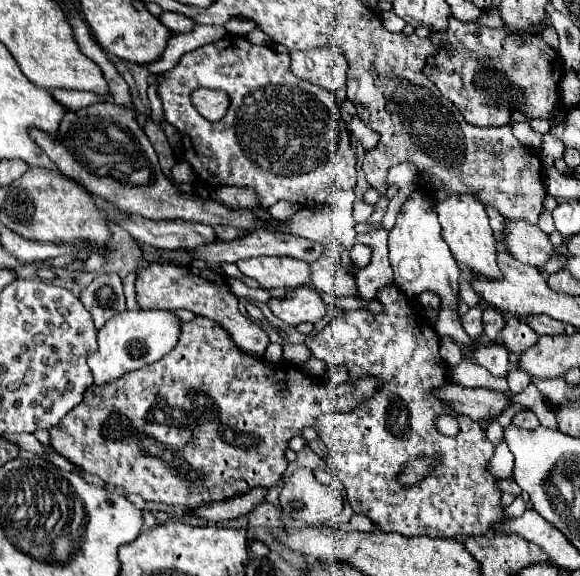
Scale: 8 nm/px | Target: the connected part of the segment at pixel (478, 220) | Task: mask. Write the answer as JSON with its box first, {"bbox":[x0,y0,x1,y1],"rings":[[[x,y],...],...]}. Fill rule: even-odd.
{"bbox":[437,193,501,279],"rings":[[[451,193],[445,199],[437,201],[437,215],[439,215],[441,229],[443,229],[441,231],[443,239],[449,245],[455,261],[473,273],[479,273],[489,279],[499,279],[501,271],[495,263],[497,243],[495,243],[493,231],[489,227],[489,217],[487,217],[485,205],[477,197],[471,197],[469,193]]]}

